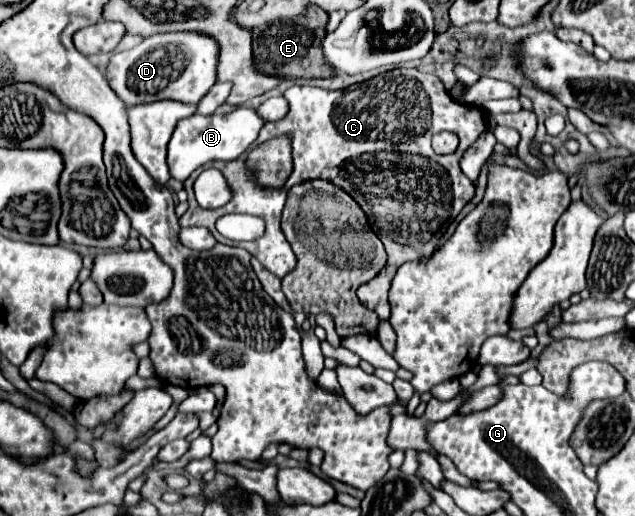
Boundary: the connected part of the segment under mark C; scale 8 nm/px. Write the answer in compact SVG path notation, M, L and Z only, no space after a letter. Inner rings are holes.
M395 68L391 72L385 72L385 74L379 74L371 80L365 80L361 84L353 84L345 90L337 90L337 92L327 92L327 90L321 90L321 88L315 88L315 86L291 86L285 90L285 100L289 102L289 112L283 120L277 120L277 122L271 122L271 124L265 124L259 132L259 138L253 146L269 140L269 138L275 138L275 136L281 136L281 134L291 134L293 136L293 172L289 176L289 180L285 182L283 188L259 188L255 186L253 180L249 180L245 176L245 168L243 168L243 160L245 156L239 156L239 160L233 160L231 164L223 162L223 160L215 160L211 162L213 168L221 170L229 188L231 188L231 200L217 208L217 210L207 210L207 208L201 208L193 196L193 182L195 178L203 172L203 168L195 170L185 182L185 190L189 194L189 210L179 218L181 226L187 228L187 226L205 226L207 230L211 230L211 234L217 238L217 242L221 244L233 244L233 246L241 246L245 248L251 256L255 256L269 272L273 272L275 276L283 278L287 272L291 272L291 268L295 266L295 254L289 246L289 242L285 240L283 232L281 232L281 210L283 210L283 204L285 204L285 196L287 192L295 186L295 184L301 184L301 182L307 182L307 180L315 180L315 178L321 178L321 180L327 180L339 188L345 188L345 192L363 208L371 228L375 228L379 240L383 242L385 250L387 250L387 264L383 268L383 272L379 272L379 276L375 276L373 280L369 280L367 284L361 284L359 290L357 290L357 296L361 300L361 304L365 304L367 308L375 310L379 318L389 318L389 300L387 300L387 292L389 292L389 284L391 284L391 278L395 276L397 268L407 262L407 260L419 260L419 258L427 258L431 256L431 252L435 250L437 246L437 240L439 236L447 230L447 226L457 218L457 214L461 212L461 208L473 198L475 194L475 186L473 182L461 174L459 170L459 160L461 156L465 154L465 150L469 148L469 144L473 144L480 134L486 129L486 123L484 119L484 113L481 109L475 106L469 106L467 110L464 110L463 103L452 103L455 101L452 96L445 89L444 85L439 91L439 78L434 74L419 72L417 68ZM441 130L451 130L455 132L457 136L463 132L461 136L461 144L459 148L453 152L453 154L447 154L447 156L437 156L431 148L431 136L435 132L441 132ZM389 150L395 150L395 152L405 152L405 158L401 160L393 160L393 156L385 156L385 162L391 164L387 168L381 168L381 156L357 156L357 154L371 154L371 152L389 152ZM229 212L243 212L243 214L253 214L253 216L259 216L265 220L265 234L263 238L257 238L253 242L229 242L227 238L223 238L217 230L215 230L215 222L217 218L221 218L223 214L229 214Z

